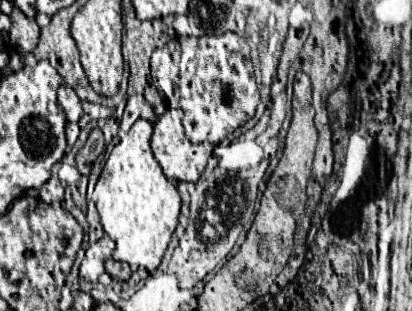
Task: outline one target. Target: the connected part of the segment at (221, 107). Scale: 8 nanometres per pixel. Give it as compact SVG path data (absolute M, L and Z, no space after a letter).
M225 32L221 36L175 36L169 44L163 48L157 48L151 56L151 76L155 80L155 86L163 92L167 98L167 104L171 108L183 110L183 128L187 138L193 144L211 142L219 144L225 136L229 136L233 130L243 126L247 120L255 116L255 108L259 104L259 88L253 76L253 64L249 58L249 44L245 38L241 38L235 32Z

